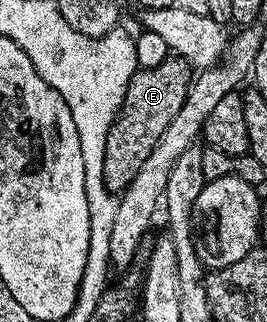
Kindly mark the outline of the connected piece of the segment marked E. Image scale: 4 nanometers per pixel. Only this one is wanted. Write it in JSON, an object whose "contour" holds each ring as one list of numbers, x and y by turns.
{"contour":[[169,57,149,71,137,70,136,76,126,89,126,97,120,106,116,124,110,129,106,139,106,161,104,162,104,180,109,192,121,193,138,176,138,171,150,156,159,138,177,117,179,109,187,101,188,90,194,82,194,68,187,60]]}

